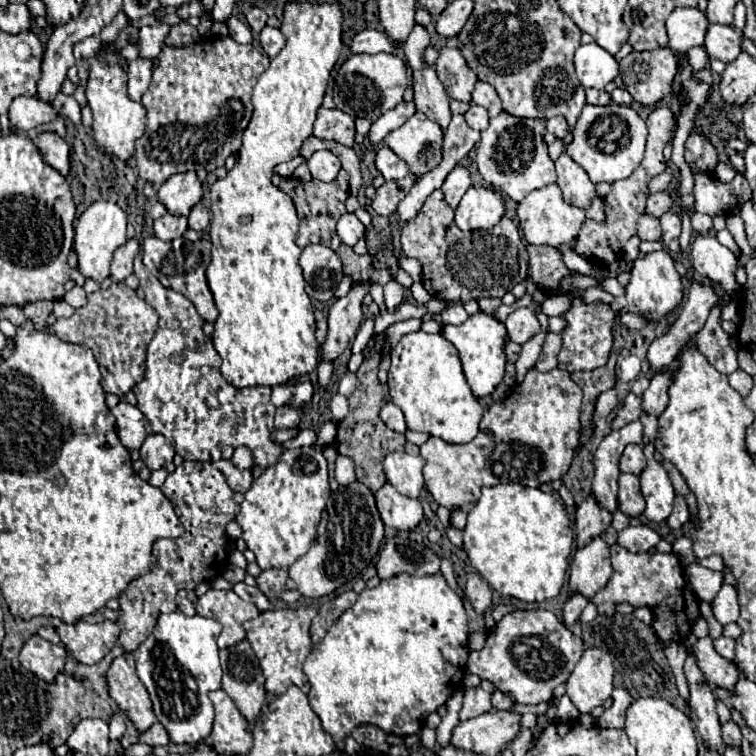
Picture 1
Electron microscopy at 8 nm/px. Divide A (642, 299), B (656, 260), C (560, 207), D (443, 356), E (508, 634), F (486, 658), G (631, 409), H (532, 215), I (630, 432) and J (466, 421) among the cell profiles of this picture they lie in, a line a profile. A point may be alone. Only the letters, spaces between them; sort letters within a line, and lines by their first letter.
A B
C H
D J
E F
G
I

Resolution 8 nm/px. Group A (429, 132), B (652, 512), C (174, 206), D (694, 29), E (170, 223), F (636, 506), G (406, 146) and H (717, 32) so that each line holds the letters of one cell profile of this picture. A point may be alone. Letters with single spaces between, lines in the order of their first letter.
A G
B
C
D
E
F
H

